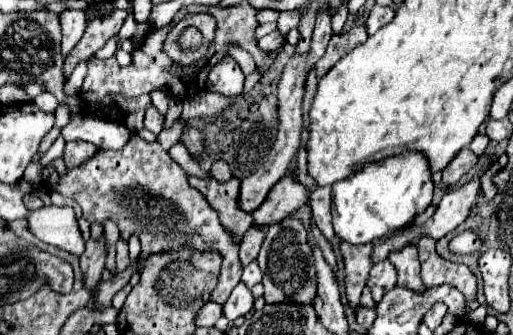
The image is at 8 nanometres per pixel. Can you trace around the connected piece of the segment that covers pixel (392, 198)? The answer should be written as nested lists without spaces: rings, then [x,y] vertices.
[[[401,152],[379,162],[365,164],[349,178],[333,184],[333,228],[351,244],[367,244],[391,232],[407,228],[415,216],[423,214],[433,200],[433,178],[429,160],[423,154]]]

